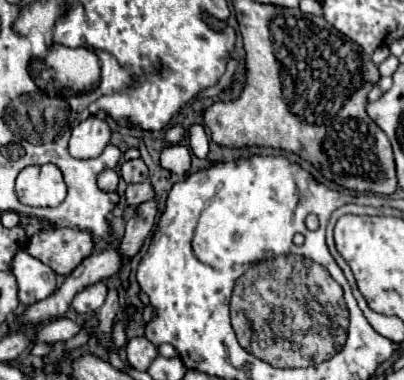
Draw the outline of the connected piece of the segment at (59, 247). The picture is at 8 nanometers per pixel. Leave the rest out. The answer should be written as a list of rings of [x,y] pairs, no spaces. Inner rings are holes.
[[[54,228],[28,240],[28,254],[48,264],[56,274],[68,276],[86,256],[92,254],[92,234],[72,228]]]

